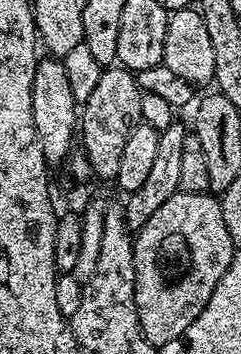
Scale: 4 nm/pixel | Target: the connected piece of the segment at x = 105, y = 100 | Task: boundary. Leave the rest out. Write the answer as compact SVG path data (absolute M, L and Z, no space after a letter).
M107 66L104 67L93 94L89 94L89 98L81 106L81 152L87 157L91 175L96 181L114 181L125 142L142 121L143 94L139 83L135 81L135 73L122 66Z

